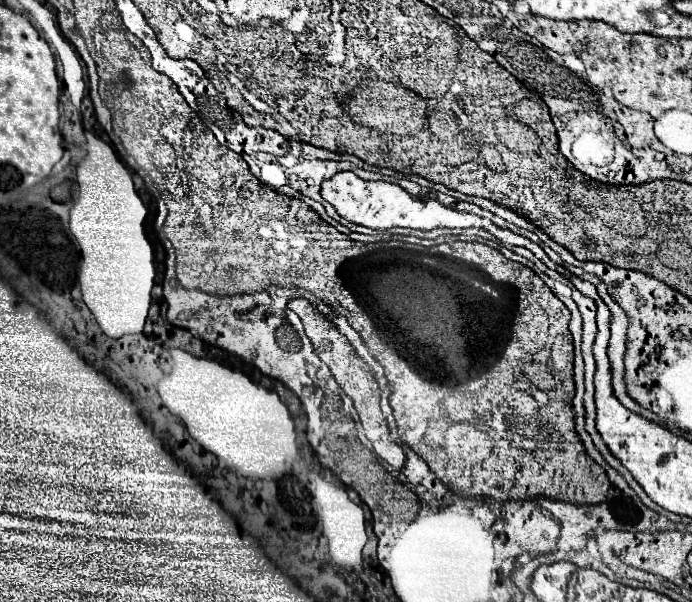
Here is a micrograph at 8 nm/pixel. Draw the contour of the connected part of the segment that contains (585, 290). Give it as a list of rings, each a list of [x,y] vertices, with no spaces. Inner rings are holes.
[[[572,274],[572,284],[576,286],[576,290],[578,292],[582,292],[584,296],[588,296],[588,298],[592,298],[594,302],[598,302],[598,300],[602,300],[600,296],[598,296],[598,292],[596,292],[596,288],[594,288],[594,284],[590,284],[590,282],[584,282],[584,280],[580,280],[580,278],[576,278],[574,274]]]

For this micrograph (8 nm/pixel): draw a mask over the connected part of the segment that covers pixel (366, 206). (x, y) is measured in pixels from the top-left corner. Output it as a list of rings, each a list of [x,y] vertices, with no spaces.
[[[338,172],[336,176],[328,178],[322,182],[322,190],[320,190],[322,198],[334,206],[334,210],[338,212],[338,216],[342,216],[348,222],[366,226],[370,230],[376,232],[384,232],[396,226],[402,228],[412,228],[412,230],[434,230],[434,228],[482,228],[486,232],[490,232],[494,238],[498,238],[504,244],[510,246],[524,246],[528,248],[538,260],[542,260],[546,256],[546,252],[530,242],[526,236],[514,234],[510,230],[498,228],[494,222],[474,216],[474,214],[466,214],[466,212],[458,212],[454,208],[448,208],[436,200],[420,200],[420,198],[412,198],[410,194],[406,194],[400,186],[396,184],[388,184],[388,182],[366,182],[362,178],[358,178],[354,172]]]

